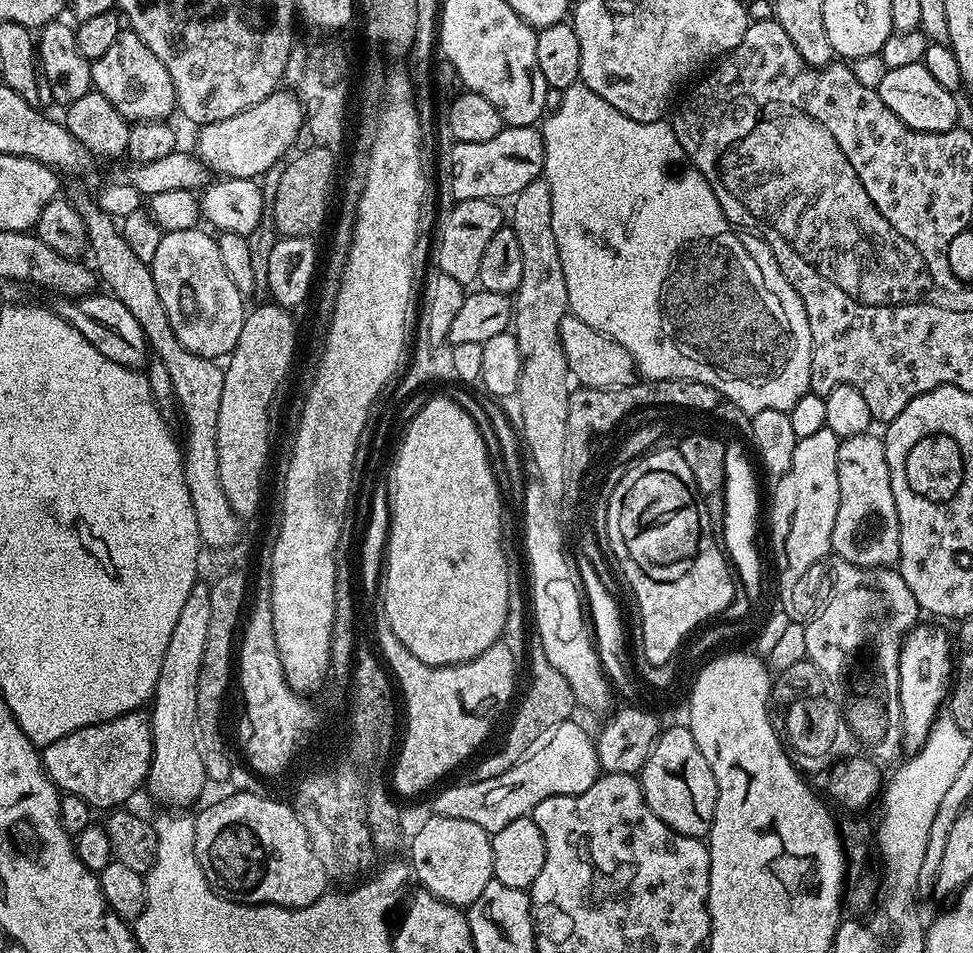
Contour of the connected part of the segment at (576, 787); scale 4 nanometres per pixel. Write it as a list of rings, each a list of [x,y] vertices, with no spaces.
[[[569,718],[554,726],[547,736],[543,737],[542,742],[537,743],[535,747],[523,758],[517,759],[513,768],[498,774],[494,778],[485,780],[469,779],[469,784],[452,784],[449,788],[441,787],[436,797],[432,800],[431,811],[437,816],[446,818],[462,818],[466,822],[474,822],[482,826],[489,834],[502,830],[502,826],[507,826],[509,822],[514,822],[514,818],[527,816],[546,798],[555,796],[577,796],[582,794],[582,790],[590,790],[594,786],[596,777],[601,775],[598,754],[596,753],[595,739],[580,724],[575,724],[575,719]]]

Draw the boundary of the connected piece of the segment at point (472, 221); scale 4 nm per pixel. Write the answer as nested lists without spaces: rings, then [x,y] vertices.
[[[482,198],[456,200],[453,205],[440,228],[435,267],[442,274],[450,274],[454,282],[472,286],[478,281],[478,266],[482,266],[482,254],[486,245],[490,243],[490,238],[494,238],[494,234],[498,234],[500,228],[505,227],[506,212],[505,209],[504,212],[500,209],[501,205],[497,201]]]

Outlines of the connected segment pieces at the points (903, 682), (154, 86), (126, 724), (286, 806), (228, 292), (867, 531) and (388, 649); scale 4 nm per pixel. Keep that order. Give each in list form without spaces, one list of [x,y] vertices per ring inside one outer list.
[[[917,623],[904,637],[904,644],[900,648],[900,720],[903,732],[903,747],[909,753],[915,754],[923,746],[928,732],[932,728],[937,716],[941,714],[940,703],[947,701],[950,696],[950,685],[954,680],[954,644],[940,628],[932,624]]]
[[[121,31],[119,38],[110,45],[110,50],[106,50],[106,54],[102,54],[97,60],[91,61],[91,65],[93,89],[104,95],[110,105],[127,121],[164,122],[169,119],[168,115],[171,112],[177,111],[174,82],[170,82],[166,66],[158,62],[150,46],[146,46],[146,42],[142,42],[142,38],[138,38],[136,32]]]
[[[143,711],[127,712],[105,724],[91,724],[82,730],[74,730],[54,742],[43,745],[42,759],[44,772],[61,793],[77,796],[88,803],[92,809],[116,810],[136,791],[145,787],[148,771],[152,765],[152,722]]]
[[[233,791],[217,804],[204,808],[195,817],[194,850],[206,882],[221,896],[242,904],[276,904],[280,908],[305,908],[315,904],[329,891],[329,869],[325,861],[311,848],[306,829],[298,822],[291,803],[271,800],[259,791]]]
[[[197,226],[163,233],[150,267],[154,286],[158,286],[158,298],[166,308],[166,318],[170,318],[174,334],[178,334],[178,342],[182,342],[190,354],[216,360],[234,350],[238,334],[242,334],[246,300],[222,267],[216,236],[207,236],[202,229]]]
[[[869,430],[862,434],[843,437],[838,446],[838,518],[834,518],[834,534],[832,535],[832,552],[837,557],[851,564],[857,564],[859,568],[883,568],[892,566],[900,558],[900,527],[898,526],[898,510],[894,506],[894,490],[890,486],[890,470],[886,462],[886,450],[883,439],[879,435],[875,436],[875,431]]]
[[[377,620],[378,652],[398,685],[399,695],[404,695],[402,712],[403,715],[404,712],[408,715],[408,725],[405,728],[403,725],[402,739],[394,756],[396,765],[392,768],[392,784],[396,787],[394,792],[397,797],[416,796],[419,792],[426,791],[431,784],[439,785],[439,780],[447,772],[454,771],[463,760],[470,759],[475,754],[476,747],[491,734],[496,719],[503,714],[508,703],[513,703],[517,695],[518,657],[509,646],[497,642],[482,650],[478,658],[435,668],[422,662],[410,654],[406,646],[402,646],[388,620]]]

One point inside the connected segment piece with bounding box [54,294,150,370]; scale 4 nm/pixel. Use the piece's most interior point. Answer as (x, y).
(102, 320)

